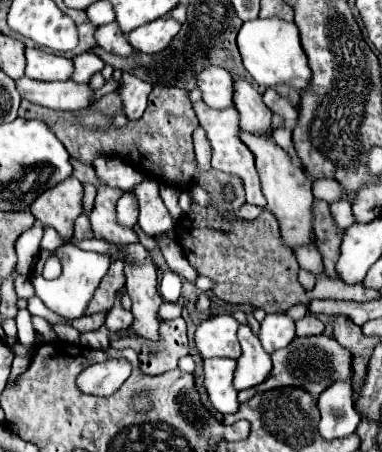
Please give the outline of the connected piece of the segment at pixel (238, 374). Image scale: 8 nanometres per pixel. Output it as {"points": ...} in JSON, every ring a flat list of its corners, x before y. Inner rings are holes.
{"points":[[241,325,239,327,239,343,243,347,243,355,237,359,237,369,235,369,235,389,251,389,261,385,273,369,269,353,265,353,261,341,257,335,251,331,251,327]]}

